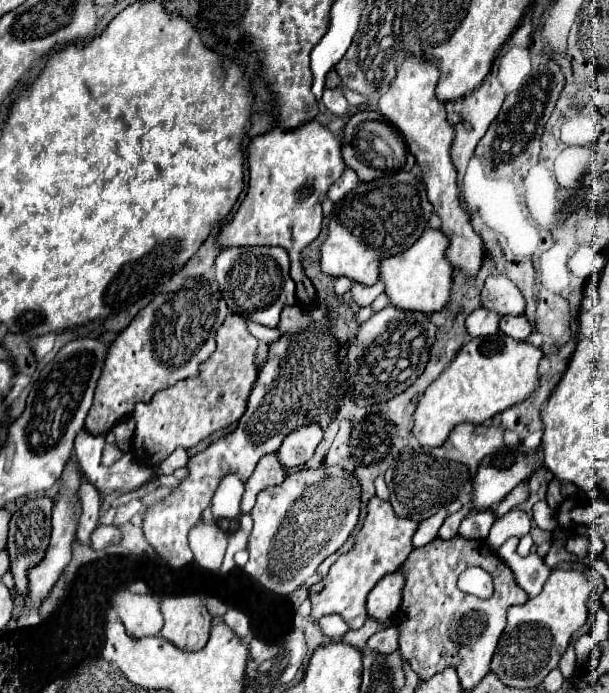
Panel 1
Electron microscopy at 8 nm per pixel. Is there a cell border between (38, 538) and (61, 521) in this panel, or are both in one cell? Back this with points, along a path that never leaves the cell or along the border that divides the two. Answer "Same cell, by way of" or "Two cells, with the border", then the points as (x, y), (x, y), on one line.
Two cells, with the border (21, 599), (27, 595), (29, 570), (34, 568), (34, 565), (37, 565), (44, 558), (50, 542), (53, 499)

